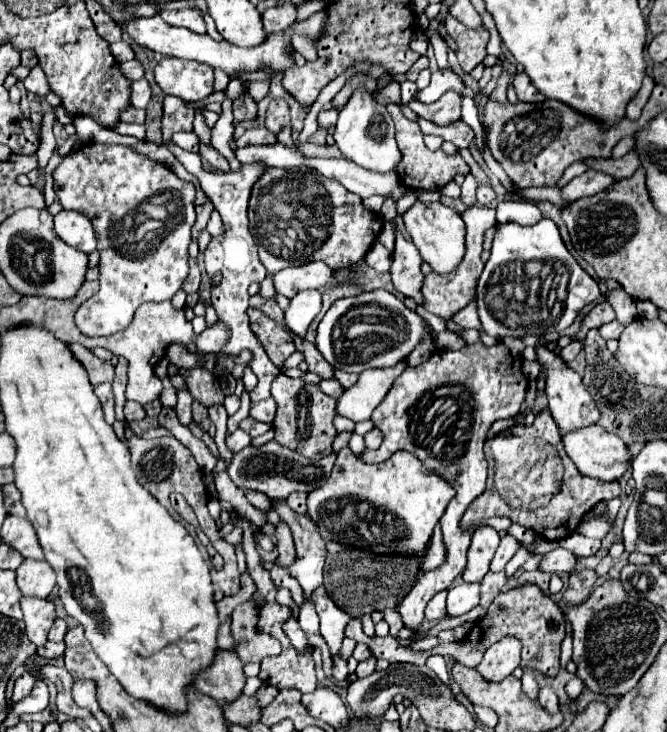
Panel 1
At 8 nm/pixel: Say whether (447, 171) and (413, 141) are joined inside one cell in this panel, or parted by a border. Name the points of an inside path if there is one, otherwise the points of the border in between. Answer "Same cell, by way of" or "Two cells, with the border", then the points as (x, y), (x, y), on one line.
Same cell, by way of (426, 158)

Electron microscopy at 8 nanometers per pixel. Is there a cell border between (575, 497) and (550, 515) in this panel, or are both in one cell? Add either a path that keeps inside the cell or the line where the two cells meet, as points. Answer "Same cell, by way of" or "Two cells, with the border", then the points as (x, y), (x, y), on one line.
Same cell, by way of (567, 503)

